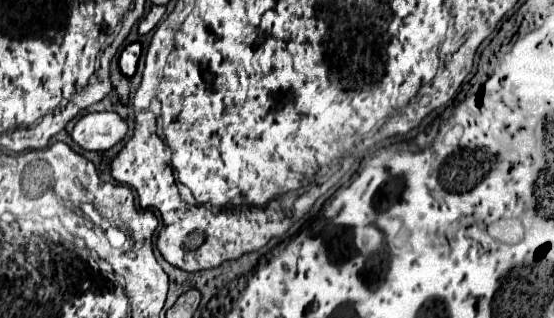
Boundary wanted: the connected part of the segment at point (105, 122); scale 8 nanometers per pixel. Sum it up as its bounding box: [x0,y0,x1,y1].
[73,113,127,151]

